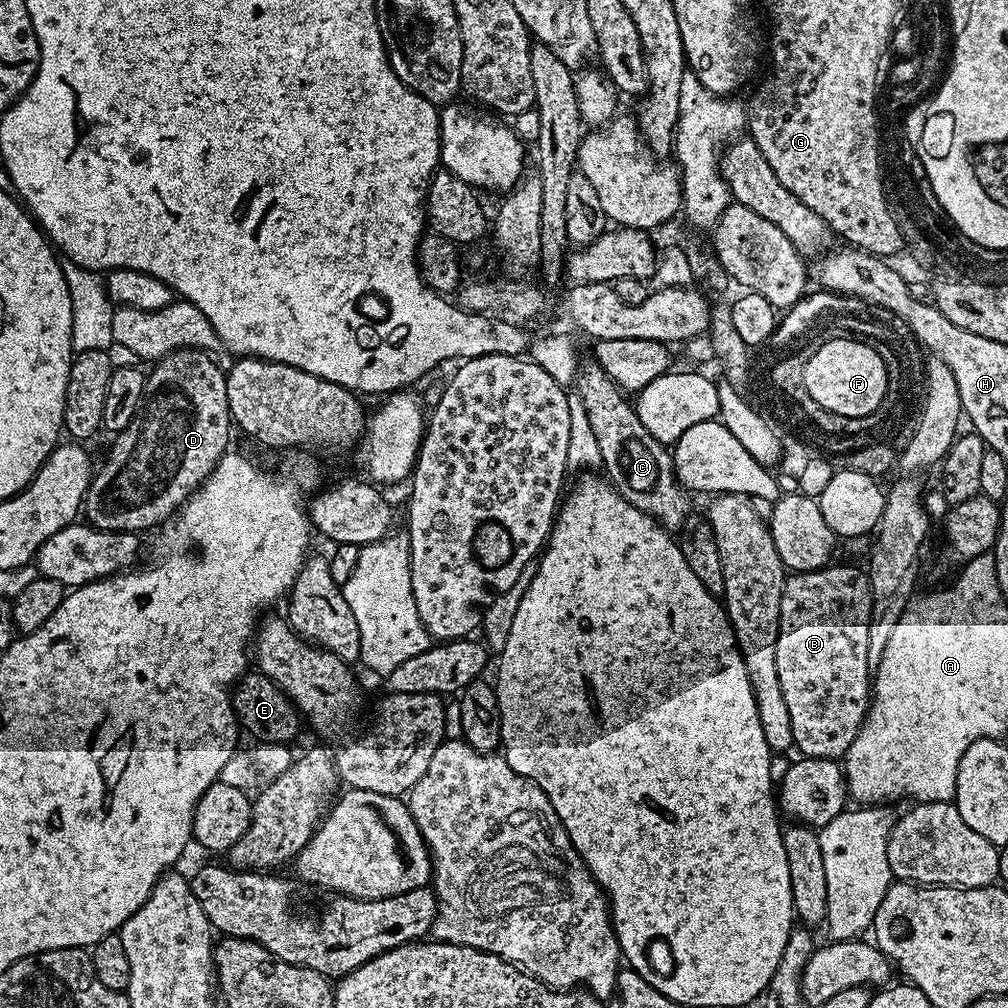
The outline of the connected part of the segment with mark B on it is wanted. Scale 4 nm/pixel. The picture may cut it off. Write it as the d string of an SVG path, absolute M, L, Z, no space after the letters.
M835 564L813 572L798 572L785 579L776 647L778 682L782 682L782 698L786 698L786 710L790 710L795 751L801 757L827 760L840 760L848 753L858 730L864 725L870 703L868 647L872 591L868 573L863 567Z

